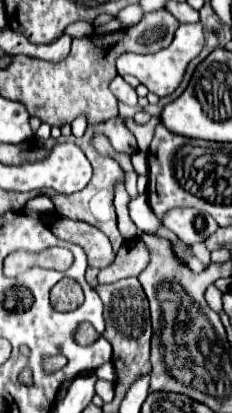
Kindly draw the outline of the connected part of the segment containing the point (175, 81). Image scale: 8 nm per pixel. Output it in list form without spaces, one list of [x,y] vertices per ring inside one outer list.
[[[184,23],[178,27],[174,41],[170,43],[170,47],[152,53],[152,55],[136,55],[136,53],[126,53],[122,57],[118,57],[116,67],[118,67],[118,75],[134,75],[142,85],[148,87],[150,93],[158,95],[158,97],[166,97],[170,95],[182,81],[188,63],[198,57],[198,53],[204,47],[204,27],[202,23]]]

